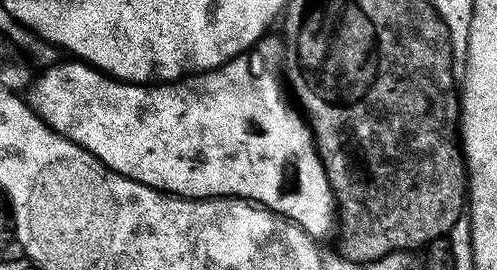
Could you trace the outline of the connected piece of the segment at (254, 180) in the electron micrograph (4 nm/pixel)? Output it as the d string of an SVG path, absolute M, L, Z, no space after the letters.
M265 34L248 49L246 54L236 56L233 60L228 60L216 68L209 68L207 72L189 74L171 82L129 84L123 80L113 79L108 73L93 68L90 64L60 62L53 67L47 67L35 77L34 87L31 89L33 97L31 96L30 103L36 115L48 127L65 136L66 139L73 140L75 144L82 146L90 154L94 154L107 168L112 168L119 176L136 180L139 184L145 184L151 188L157 188L158 191L167 192L170 196L182 196L190 200L239 198L255 202L275 212L277 216L282 216L285 220L297 224L303 232L309 231L323 235L323 232L326 232L331 224L331 200L328 200L328 189L325 188L320 166L316 163L316 157L312 155L312 148L309 148L308 136L305 135L304 128L301 128L299 120L289 111L288 105L284 103L284 97L281 96L282 83L278 77L282 75L283 61L280 44Z

